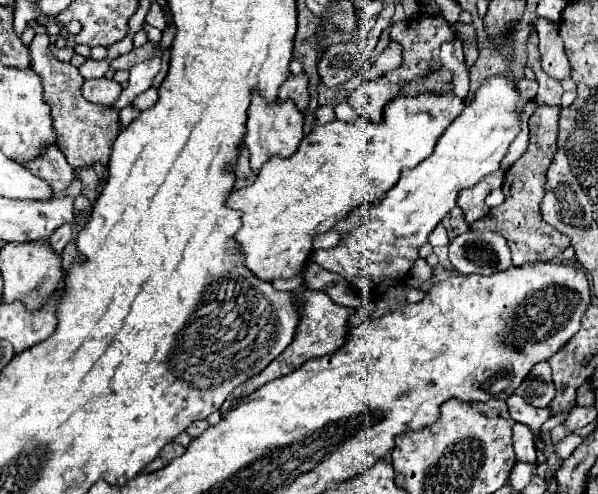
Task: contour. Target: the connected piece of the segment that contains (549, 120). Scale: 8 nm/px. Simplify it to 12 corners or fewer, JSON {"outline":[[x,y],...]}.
{"outline":[[559,107],[529,119],[505,201],[473,229],[505,235],[513,265],[557,261],[569,237],[541,217]]}

